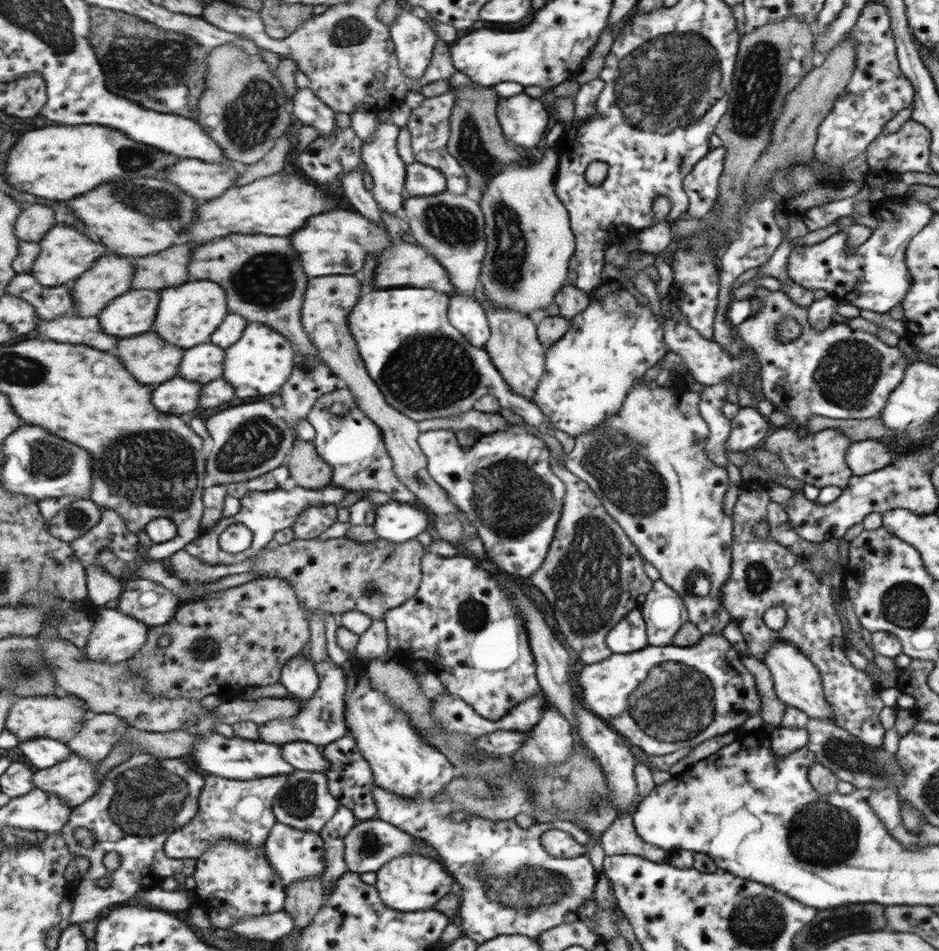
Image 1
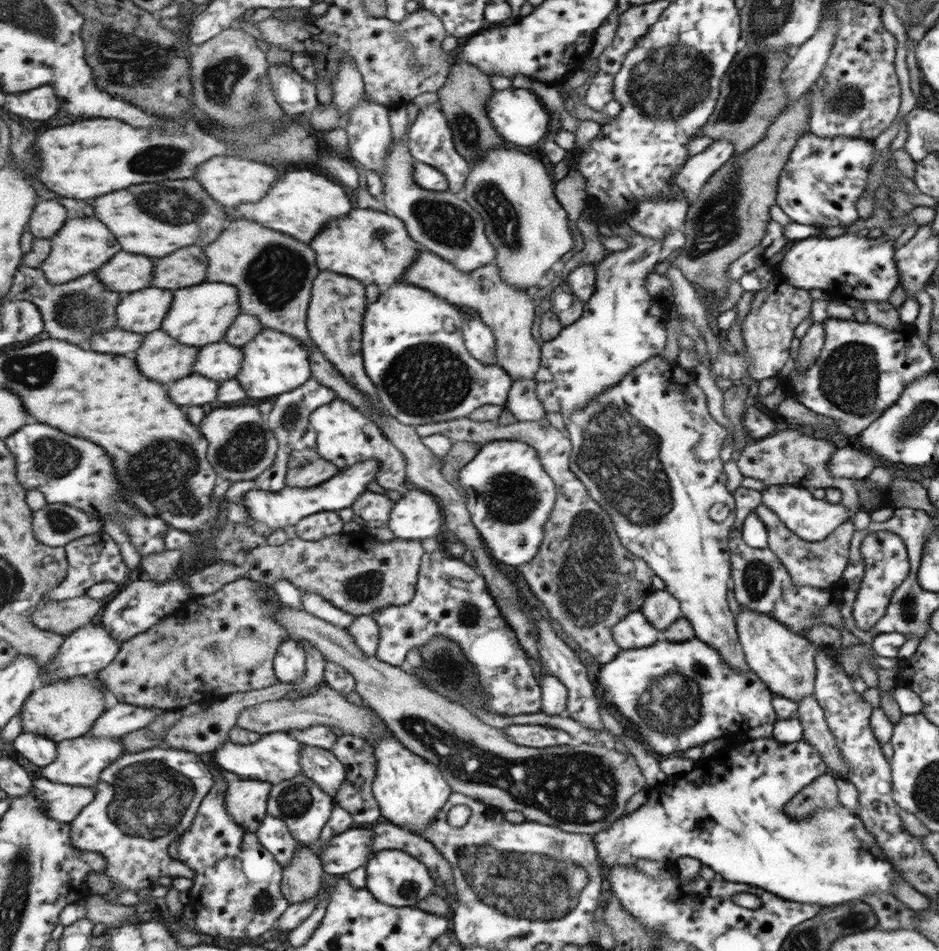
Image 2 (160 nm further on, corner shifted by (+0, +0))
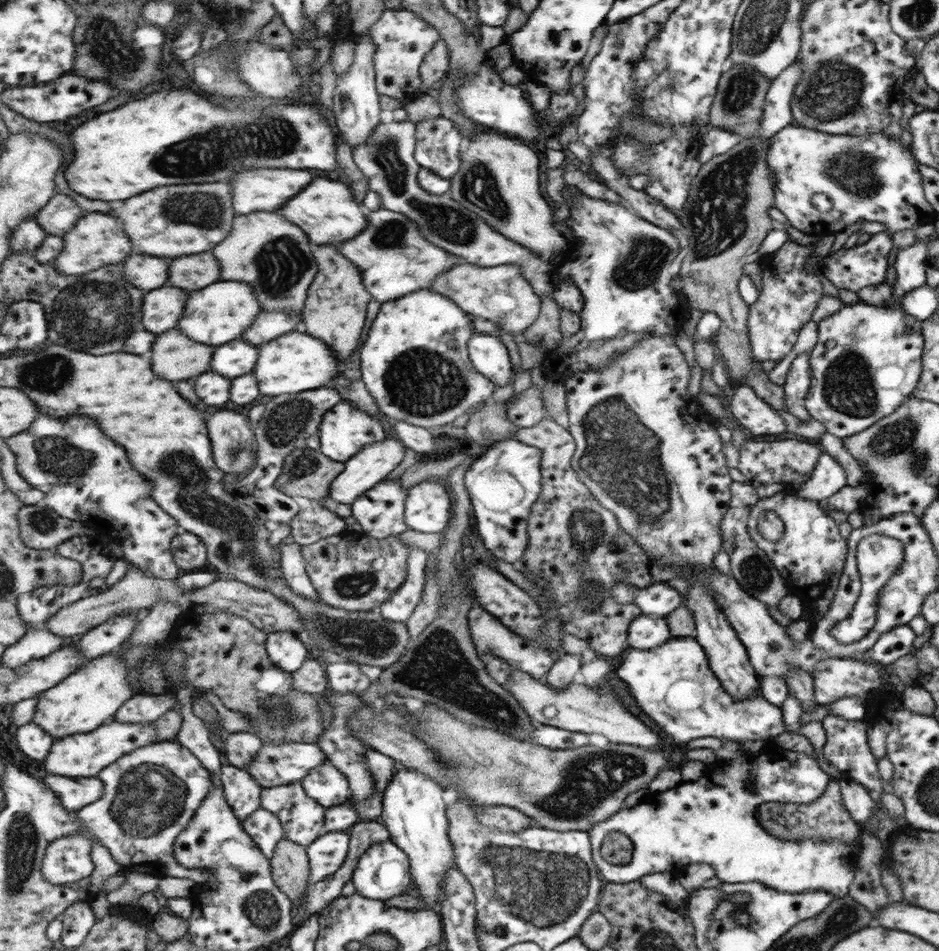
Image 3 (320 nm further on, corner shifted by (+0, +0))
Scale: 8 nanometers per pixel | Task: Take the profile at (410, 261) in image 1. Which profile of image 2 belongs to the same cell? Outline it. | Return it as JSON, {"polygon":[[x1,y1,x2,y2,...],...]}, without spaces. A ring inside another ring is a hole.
{"polygon":[[420,248,415,263,407,269,403,280,404,284,427,288,435,296,443,296,443,300,449,301,451,305,478,315,494,335,497,366,509,373,515,381,534,380,540,362,539,346,531,340,531,318,535,308,533,300,527,292,506,284,493,262,473,272,459,272,449,261]]}

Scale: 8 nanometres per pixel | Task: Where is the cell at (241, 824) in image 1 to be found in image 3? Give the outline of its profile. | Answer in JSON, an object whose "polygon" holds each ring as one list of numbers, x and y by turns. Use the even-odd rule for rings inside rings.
{"polygon":[[234,765,225,766,221,777,226,786,227,803,240,820,247,820,262,807,264,787,245,769]]}

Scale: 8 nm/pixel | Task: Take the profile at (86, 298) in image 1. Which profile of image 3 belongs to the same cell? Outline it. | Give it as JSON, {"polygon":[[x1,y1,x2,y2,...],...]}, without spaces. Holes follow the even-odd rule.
{"polygon":[[147,254,129,256,125,264,121,264,123,278,144,292,161,288,170,281,169,262,171,260]]}

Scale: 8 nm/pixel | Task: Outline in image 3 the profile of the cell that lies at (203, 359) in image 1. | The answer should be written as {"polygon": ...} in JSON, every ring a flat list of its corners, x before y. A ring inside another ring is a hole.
{"polygon":[[242,338,217,348,213,370,221,372,227,378,237,378,247,372,253,372,259,360,260,346,255,346]]}

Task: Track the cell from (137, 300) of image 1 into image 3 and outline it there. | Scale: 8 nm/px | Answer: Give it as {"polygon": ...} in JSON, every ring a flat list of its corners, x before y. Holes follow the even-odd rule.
{"polygon":[[163,286,155,289,155,292,146,292,143,298,143,316,145,316,145,320,142,320,145,328,149,332,155,332,155,334,163,334,171,328,177,328,181,316,186,312,185,304,187,304,187,292,181,290,181,288]]}

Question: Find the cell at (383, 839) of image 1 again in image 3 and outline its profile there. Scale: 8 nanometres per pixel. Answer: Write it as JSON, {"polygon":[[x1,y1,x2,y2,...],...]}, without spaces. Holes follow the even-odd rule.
{"polygon":[[349,831,328,832,320,836,315,843,310,844,308,848,311,860,309,889,339,871,349,856,349,849]]}

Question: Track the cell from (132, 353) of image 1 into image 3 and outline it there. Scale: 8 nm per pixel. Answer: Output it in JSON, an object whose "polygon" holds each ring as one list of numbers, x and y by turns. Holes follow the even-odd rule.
{"polygon":[[181,330,165,332,153,348,153,368,165,380,187,380,201,376,211,368,215,348,191,340]]}

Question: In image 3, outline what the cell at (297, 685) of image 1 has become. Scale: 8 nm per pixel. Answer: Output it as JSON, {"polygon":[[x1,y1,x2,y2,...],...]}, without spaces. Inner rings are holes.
{"polygon":[[273,631,268,635,266,647,270,659,291,674,301,670,309,656,309,645,293,631]]}

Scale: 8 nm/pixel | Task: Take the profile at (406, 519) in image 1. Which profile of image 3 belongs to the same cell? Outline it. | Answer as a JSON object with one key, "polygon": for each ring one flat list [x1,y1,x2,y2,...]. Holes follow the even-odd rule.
{"polygon":[[432,478,409,489,405,520,411,530,436,533,448,526,451,502,444,484]]}

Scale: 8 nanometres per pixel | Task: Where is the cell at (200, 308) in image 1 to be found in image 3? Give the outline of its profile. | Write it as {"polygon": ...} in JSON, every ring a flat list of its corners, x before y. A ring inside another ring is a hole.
{"polygon":[[239,281,217,282,189,296,187,310,183,313,183,320,179,322,179,328,200,343,222,346,241,339,243,332,246,332,262,313,261,302,251,284]]}

